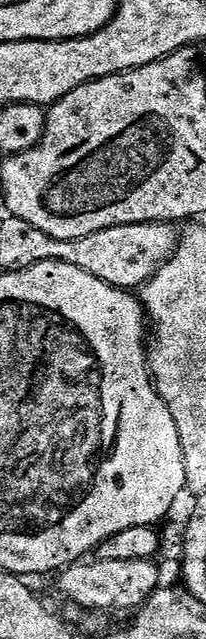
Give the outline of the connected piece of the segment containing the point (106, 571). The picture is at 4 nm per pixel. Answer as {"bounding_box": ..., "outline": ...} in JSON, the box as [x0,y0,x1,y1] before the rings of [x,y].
{"bounding_box":[59,558,161,612],"outline":[[[93,558],[91,561],[73,563],[59,572],[60,591],[75,605],[85,611],[129,611],[135,612],[157,594],[161,586],[159,562],[151,559],[138,561],[106,561]]]}

